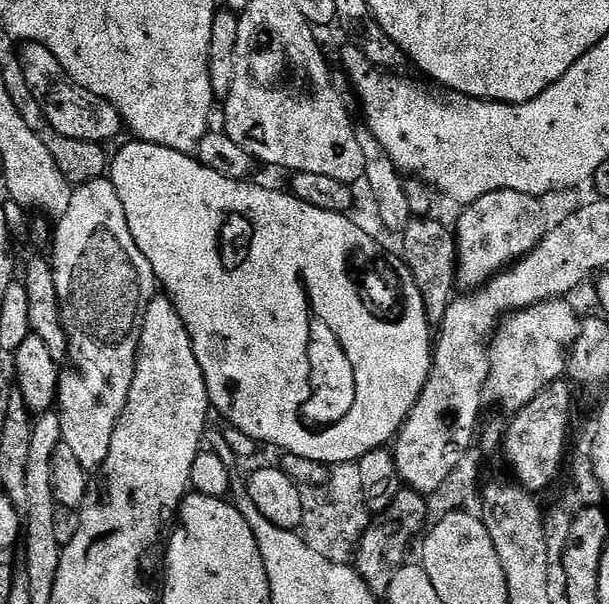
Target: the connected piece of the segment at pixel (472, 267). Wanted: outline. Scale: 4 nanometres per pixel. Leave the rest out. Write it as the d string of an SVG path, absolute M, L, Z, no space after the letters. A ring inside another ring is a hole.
M516 191L485 193L462 208L459 228L454 228L454 250L457 252L457 283L463 289L482 287L488 279L528 255L542 241L545 226L535 208L536 196Z

